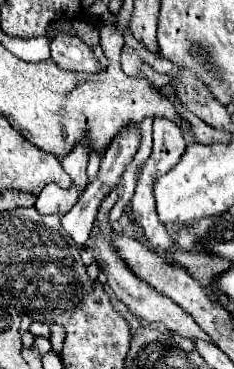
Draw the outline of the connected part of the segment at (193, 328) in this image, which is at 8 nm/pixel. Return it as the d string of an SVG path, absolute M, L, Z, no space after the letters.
M114 189L98 207L98 215L96 215L96 221L94 221L93 234L94 245L92 245L92 251L94 251L94 259L98 263L98 267L102 269L102 273L108 277L108 285L112 287L112 291L116 293L116 297L128 305L128 309L138 315L140 319L146 319L146 321L154 321L154 323L164 323L170 331L174 333L180 333L188 339L194 339L194 337L200 337L200 339L210 339L198 325L196 321L184 311L180 309L172 299L164 297L162 293L156 293L150 285L144 285L144 281L138 281L138 277L134 277L134 273L128 269L128 265L124 265L124 261L120 261L120 257L116 257L116 249L112 249L112 245L108 245L108 237L112 237L112 225L110 225L110 219L108 219L108 211L112 209L112 205L118 201L118 189Z

